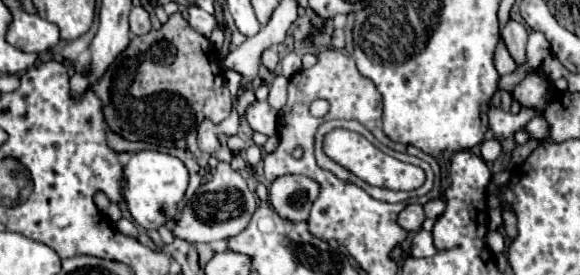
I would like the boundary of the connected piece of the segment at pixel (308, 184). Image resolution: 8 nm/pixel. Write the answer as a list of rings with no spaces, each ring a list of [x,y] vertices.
[[[279,176],[269,188],[269,202],[275,212],[291,222],[305,222],[321,186],[307,176]]]

